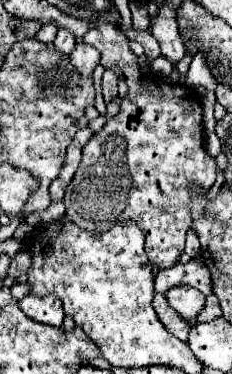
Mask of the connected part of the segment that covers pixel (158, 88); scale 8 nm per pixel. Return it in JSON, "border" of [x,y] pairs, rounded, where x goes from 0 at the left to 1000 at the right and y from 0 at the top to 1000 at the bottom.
{"border":[[[422,59],[397,70],[362,112],[405,123],[431,139],[431,171],[466,187],[491,187],[509,209],[552,225],[552,251],[517,267],[517,299],[448,332],[448,342],[397,358],[388,380],[353,396],[353,439],[328,455],[302,497],[284,503],[276,545],[302,594],[336,599],[353,615],[422,615],[457,620],[526,594],[586,594],[595,610],[629,631],[621,668],[655,711],[707,722],[741,717],[776,701],[793,674],[802,620],[828,604],[819,583],[819,540],[828,540],[828,497],[888,497],[905,508],[931,487],[931,433],[879,396],[879,332],[871,332],[871,283],[853,257],[776,225],[724,225],[707,209],[638,209],[603,193],[595,155],[552,128],[552,102],[517,86],[509,70],[466,59]]]}

